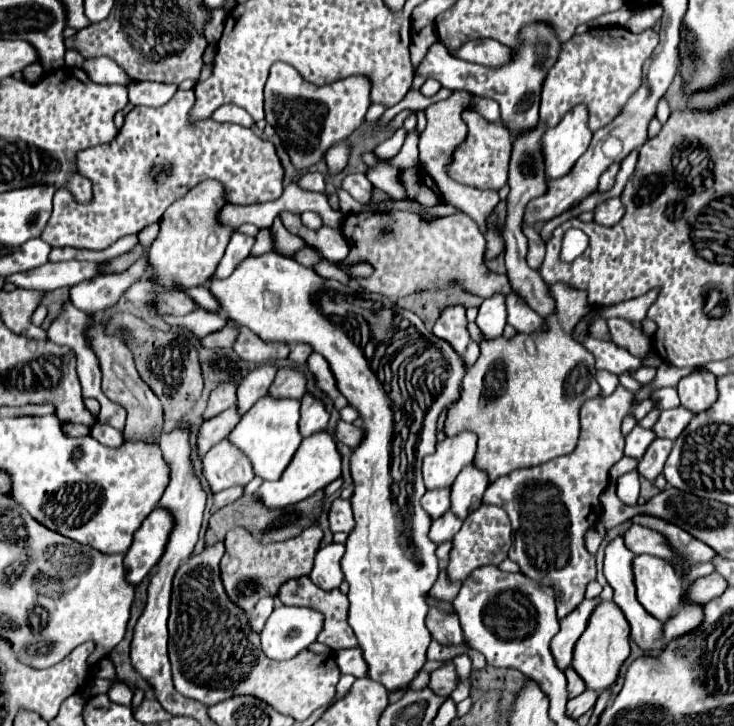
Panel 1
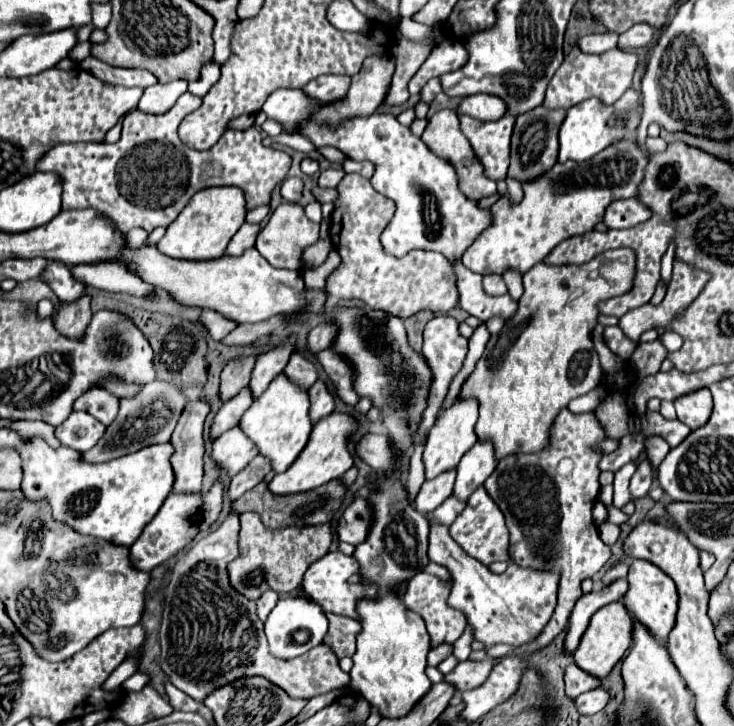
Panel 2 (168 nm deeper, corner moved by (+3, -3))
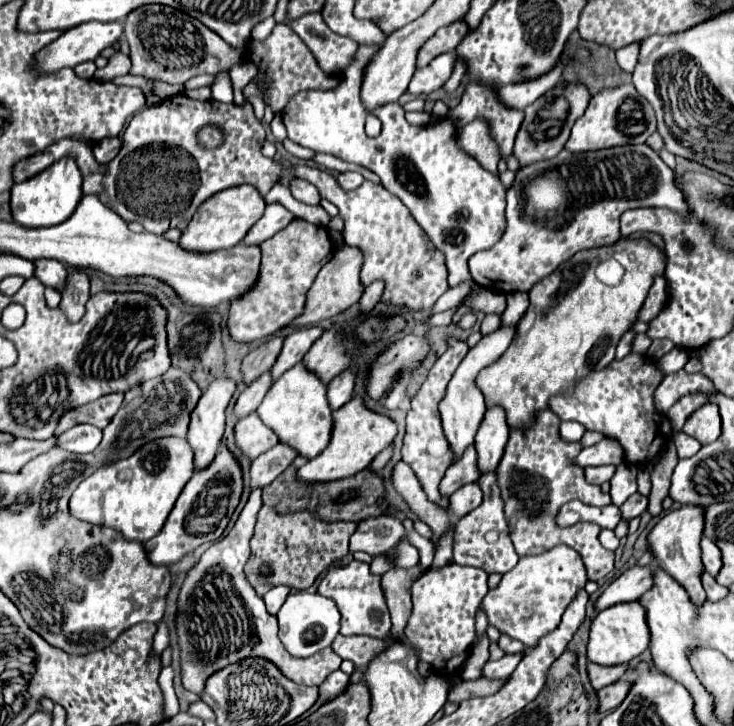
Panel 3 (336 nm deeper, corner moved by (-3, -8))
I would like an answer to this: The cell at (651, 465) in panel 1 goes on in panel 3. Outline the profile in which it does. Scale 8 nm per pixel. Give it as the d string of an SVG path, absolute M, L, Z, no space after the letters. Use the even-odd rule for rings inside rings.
M634 493L634 495L620 507L620 511L622 511L622 517L624 517L624 519L634 519L634 517L642 515L642 513L646 511L646 507L648 507L648 497L644 497L642 493Z

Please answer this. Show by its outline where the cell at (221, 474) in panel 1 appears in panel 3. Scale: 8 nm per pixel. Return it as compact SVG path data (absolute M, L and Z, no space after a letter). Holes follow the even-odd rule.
M256 413L248 415L246 419L240 419L234 427L234 443L236 447L250 459L254 461L258 455L266 453L278 443L278 437L274 431L270 431Z

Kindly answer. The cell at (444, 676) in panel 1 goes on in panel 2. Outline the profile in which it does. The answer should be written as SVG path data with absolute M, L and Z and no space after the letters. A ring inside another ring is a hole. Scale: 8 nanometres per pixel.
M486 658L486 660L464 660L458 662L458 666L444 676L444 680L448 680L452 686L456 686L458 692L466 692L472 688L478 688L480 684L486 682L492 666L496 666L496 662L500 662L498 658Z

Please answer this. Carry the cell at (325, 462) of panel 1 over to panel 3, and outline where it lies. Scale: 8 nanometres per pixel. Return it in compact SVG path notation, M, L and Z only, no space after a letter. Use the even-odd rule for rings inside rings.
M352 399L350 403L336 409L332 413L332 417L334 417L332 439L330 439L326 451L322 451L322 455L318 455L318 459L312 459L304 467L298 469L300 483L330 483L330 481L346 479L346 477L352 477L352 475L364 471L370 465L370 461L392 443L392 439L396 437L396 431L398 431L394 421L390 421L384 415L368 411L364 407L362 399Z

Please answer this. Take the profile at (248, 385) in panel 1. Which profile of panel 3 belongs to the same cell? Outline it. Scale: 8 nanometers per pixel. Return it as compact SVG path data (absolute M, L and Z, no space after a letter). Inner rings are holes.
M302 327L302 329L292 331L290 335L286 335L284 345L282 345L282 351L278 353L278 359L276 359L276 363L272 365L272 369L270 369L272 383L274 383L284 371L288 371L288 369L294 367L296 363L300 363L302 355L310 349L310 345L312 345L320 335L322 335L322 329L320 329L320 327Z

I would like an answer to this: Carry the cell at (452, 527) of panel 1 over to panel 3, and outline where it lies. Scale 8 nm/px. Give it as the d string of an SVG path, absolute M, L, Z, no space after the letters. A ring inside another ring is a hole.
M468 483L464 487L460 487L452 497L450 497L450 505L448 511L454 515L454 519L464 517L466 513L470 513L472 509L476 509L482 503L482 491L478 487L478 483Z

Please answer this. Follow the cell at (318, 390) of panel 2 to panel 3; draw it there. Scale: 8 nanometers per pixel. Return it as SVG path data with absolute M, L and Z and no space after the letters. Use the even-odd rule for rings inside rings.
M344 371L328 383L326 395L328 395L328 403L330 403L332 409L340 409L344 403L348 403L352 399L354 379L356 379L356 375L352 371Z

